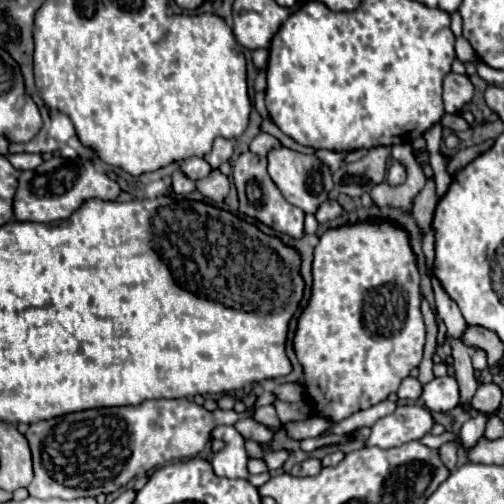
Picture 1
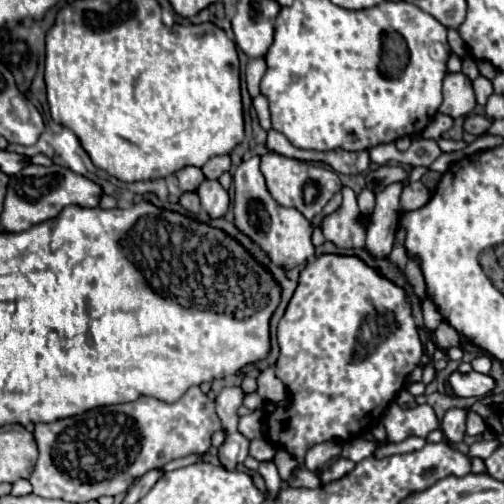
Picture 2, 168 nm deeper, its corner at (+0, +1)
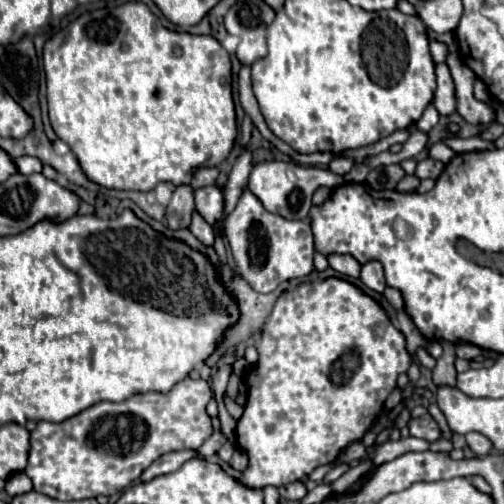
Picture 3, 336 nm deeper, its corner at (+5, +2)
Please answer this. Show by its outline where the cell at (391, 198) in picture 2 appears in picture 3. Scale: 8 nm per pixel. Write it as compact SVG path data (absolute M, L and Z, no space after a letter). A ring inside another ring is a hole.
M369 260L361 266L361 280L375 292L383 292L385 290L385 274L383 274L383 266L377 260Z

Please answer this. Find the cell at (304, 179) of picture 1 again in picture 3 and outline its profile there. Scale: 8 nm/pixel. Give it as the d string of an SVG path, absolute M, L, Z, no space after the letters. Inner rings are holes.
M259 162L253 166L249 174L249 190L261 200L261 204L283 218L289 220L307 220L309 210L313 206L313 194L321 188L337 188L343 184L343 178L339 174L333 174L331 170L323 170L317 166L301 166L297 162Z

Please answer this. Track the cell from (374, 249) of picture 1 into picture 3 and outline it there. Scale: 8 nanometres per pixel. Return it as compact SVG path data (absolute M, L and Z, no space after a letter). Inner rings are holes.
M331 276L331 278L315 280L315 282L301 282L293 290L285 290L277 298L277 302L273 306L273 312L265 322L265 328L263 328L263 334L259 338L257 350L259 350L259 362L245 376L249 394L247 394L245 412L243 412L241 420L237 422L237 430L235 430L239 446L249 456L249 468L243 470L243 476L241 476L239 482L249 486L249 488L265 488L269 484L271 486L283 486L283 484L301 480L303 476L311 474L321 464L333 462L343 448L347 448L351 442L357 442L357 440L363 438L363 434L371 428L373 420L383 410L383 404L385 404L387 396L393 392L393 388L397 384L397 376L401 372L407 372L409 366L413 364L413 356L407 352L407 346L405 346L405 336L401 334L401 330L397 330L393 326L393 322L389 320L389 316L381 308L381 304L375 298L371 298L369 294L365 294L361 288L357 288L355 284L351 284L349 280L339 278L339 276Z

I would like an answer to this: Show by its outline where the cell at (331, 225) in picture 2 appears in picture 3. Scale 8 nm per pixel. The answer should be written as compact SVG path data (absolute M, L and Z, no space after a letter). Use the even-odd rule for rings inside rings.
M329 254L329 264L345 278L357 278L361 264L351 254Z

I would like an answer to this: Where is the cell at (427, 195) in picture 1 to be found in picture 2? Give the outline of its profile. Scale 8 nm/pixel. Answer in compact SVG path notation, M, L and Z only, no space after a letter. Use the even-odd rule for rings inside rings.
M408 259L406 265L406 281L412 285L416 297L420 299L420 303L426 299L426 291L424 291L424 279L422 279L422 271L418 267L418 259Z

